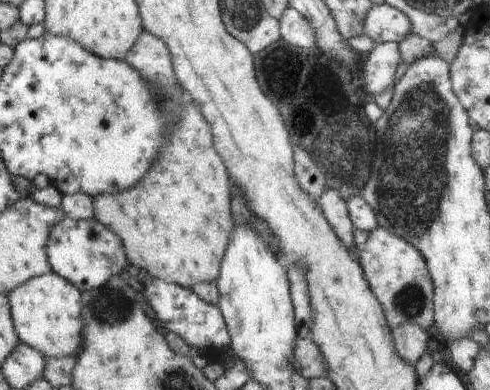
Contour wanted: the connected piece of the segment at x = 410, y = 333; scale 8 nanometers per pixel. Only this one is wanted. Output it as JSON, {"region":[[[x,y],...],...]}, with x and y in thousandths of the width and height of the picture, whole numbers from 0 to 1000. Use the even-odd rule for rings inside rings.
{"region":[[[833,823],[824,833],[812,833],[804,849],[802,877],[808,887],[808,905],[816,910],[816,921],[824,921],[833,936],[847,941],[853,923],[873,908],[871,895],[871,851],[853,838],[849,828]]]}

